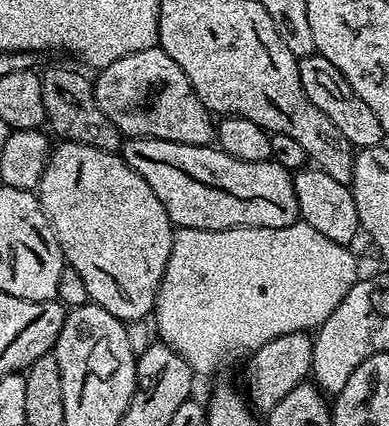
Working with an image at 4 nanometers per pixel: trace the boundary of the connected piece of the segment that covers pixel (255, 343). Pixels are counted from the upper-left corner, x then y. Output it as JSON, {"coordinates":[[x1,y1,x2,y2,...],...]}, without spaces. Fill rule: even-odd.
{"coordinates":[[297,221,294,225,286,225,282,229,273,231,261,231,259,229,233,229,231,231,207,231,206,229,190,229,189,227,176,227,172,236,172,248,170,257,166,261,166,273,160,282,160,288,156,294,154,308,154,320,156,319,156,331,161,340,173,347,179,355,192,367,197,376,208,375,215,367,223,365,227,359,236,359,240,354,251,353,258,350,266,341,274,341,274,337,282,337,286,333,295,331,311,332,320,326,338,309,342,297,356,284,358,272,356,272,356,259,348,252,349,248,342,243,330,241,330,237,322,237,322,233,310,231,303,221]]}

